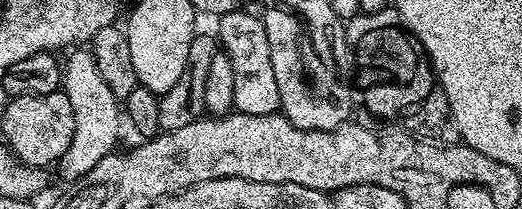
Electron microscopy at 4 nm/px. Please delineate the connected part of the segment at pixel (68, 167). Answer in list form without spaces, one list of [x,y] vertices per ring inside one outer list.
[[[74,47],[66,56],[69,57],[63,60],[63,91],[71,102],[71,110],[75,110],[75,134],[71,138],[71,146],[67,146],[59,162],[59,169],[62,181],[69,182],[72,176],[83,174],[95,160],[109,155],[118,147],[123,108],[117,96],[111,94],[111,86],[103,82],[99,66],[88,47]]]

